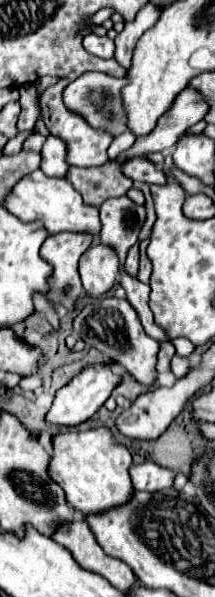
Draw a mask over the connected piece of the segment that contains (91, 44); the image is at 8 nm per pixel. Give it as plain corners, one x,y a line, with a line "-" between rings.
87,34
83,36
83,48
93,54
93,56
99,56
99,58
113,58
113,52
115,52
115,44
113,40
109,38
101,38
101,36
95,36
95,34

